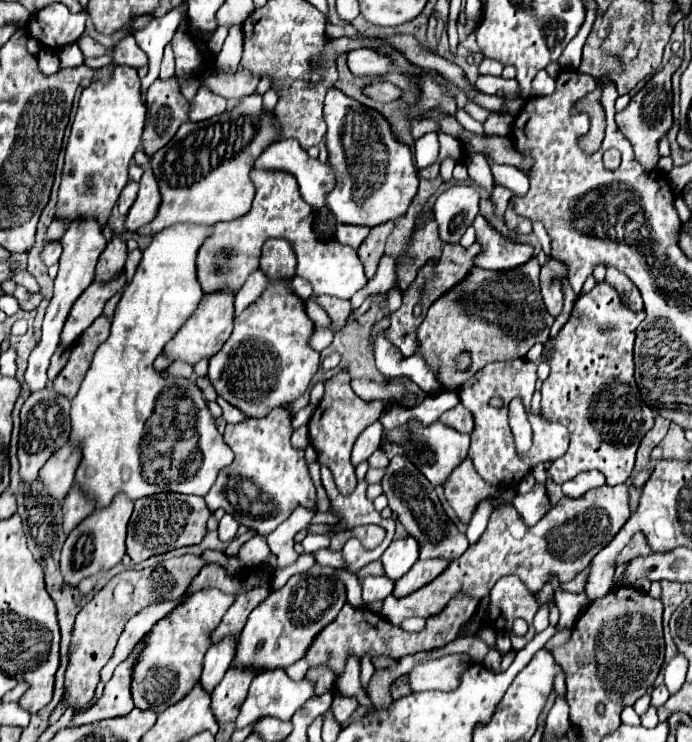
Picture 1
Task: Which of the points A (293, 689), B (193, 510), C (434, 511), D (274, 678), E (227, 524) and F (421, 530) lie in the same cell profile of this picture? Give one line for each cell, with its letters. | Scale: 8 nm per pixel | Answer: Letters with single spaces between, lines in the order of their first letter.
A D
B
C F
E

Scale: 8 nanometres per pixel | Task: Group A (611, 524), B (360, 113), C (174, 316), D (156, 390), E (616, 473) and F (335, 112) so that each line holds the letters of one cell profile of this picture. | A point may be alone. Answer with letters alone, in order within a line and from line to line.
A
B F
C D
E

